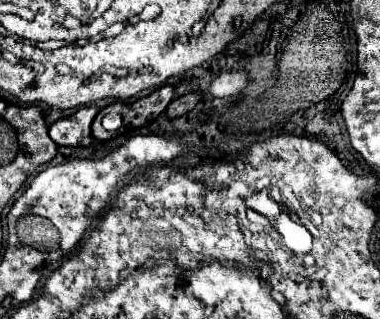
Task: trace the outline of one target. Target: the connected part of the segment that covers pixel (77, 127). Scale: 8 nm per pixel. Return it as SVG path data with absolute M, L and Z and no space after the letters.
M96 106L82 108L50 126L50 138L60 146L90 146L90 126L98 114Z

